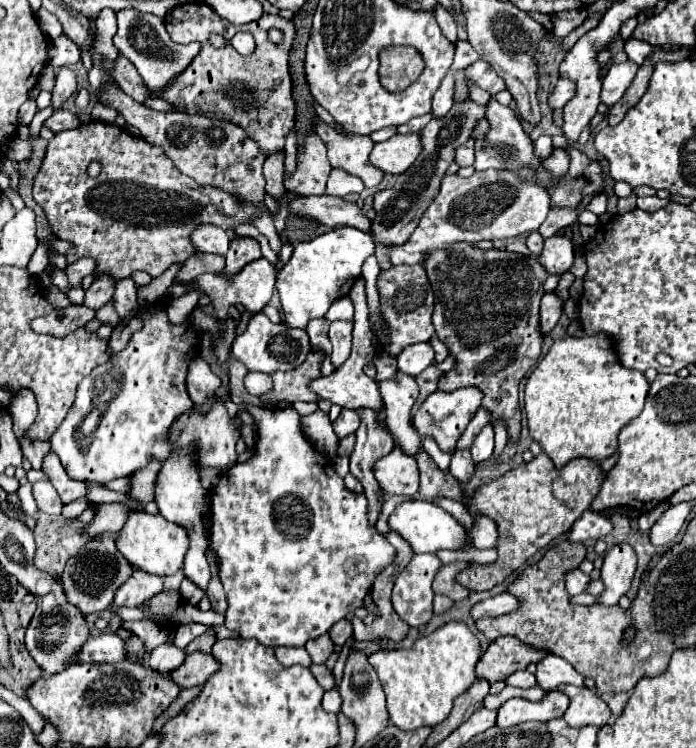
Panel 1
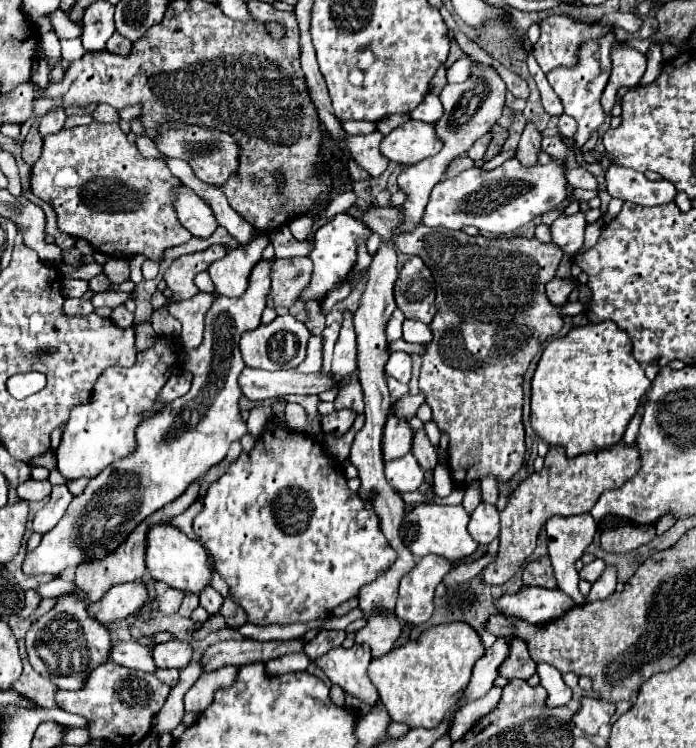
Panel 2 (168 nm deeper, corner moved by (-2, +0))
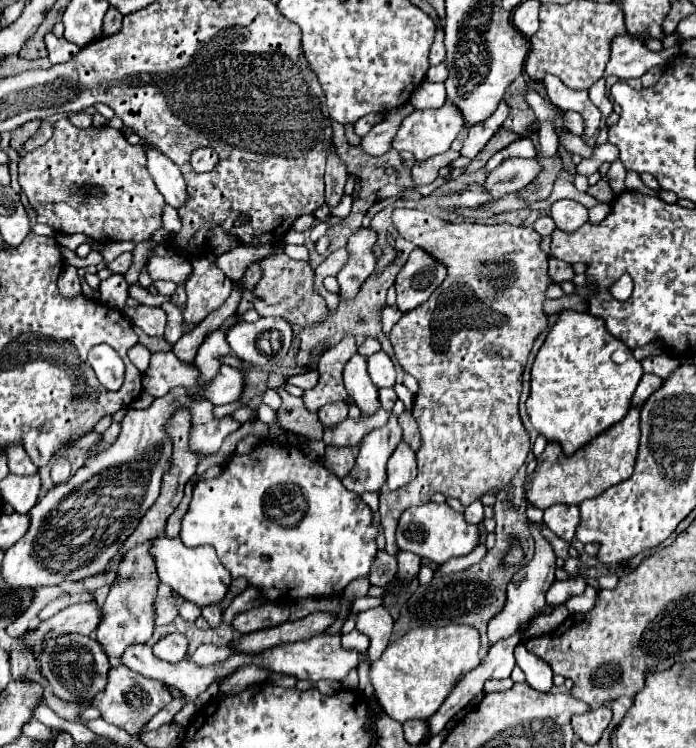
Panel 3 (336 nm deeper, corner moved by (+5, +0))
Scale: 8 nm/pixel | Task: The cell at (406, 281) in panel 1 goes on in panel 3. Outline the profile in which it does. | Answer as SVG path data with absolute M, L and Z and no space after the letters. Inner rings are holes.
M414 249L396 277L398 309L402 313L428 301L432 291L446 279L446 267L424 249Z

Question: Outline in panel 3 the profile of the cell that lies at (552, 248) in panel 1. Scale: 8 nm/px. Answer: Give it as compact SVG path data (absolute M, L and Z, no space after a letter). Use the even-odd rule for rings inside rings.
M560 199L552 205L550 217L556 221L556 227L562 231L576 231L588 221L588 209L572 199Z

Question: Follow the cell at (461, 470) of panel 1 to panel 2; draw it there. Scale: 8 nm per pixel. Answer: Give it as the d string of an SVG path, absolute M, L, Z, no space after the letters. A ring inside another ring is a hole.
M417 505L403 519L401 539L415 557L435 553L435 555L441 555L445 559L459 561L459 559L469 557L477 549L477 543L467 533L467 523L469 523L469 513L461 505L457 505L457 507Z

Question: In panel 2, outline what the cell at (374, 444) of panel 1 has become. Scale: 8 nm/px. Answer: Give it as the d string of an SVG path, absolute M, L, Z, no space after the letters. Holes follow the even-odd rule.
M351 375L345 385L339 389L339 395L335 399L335 409L341 407L349 407L357 413L363 413L363 393L361 393L361 385L357 375Z

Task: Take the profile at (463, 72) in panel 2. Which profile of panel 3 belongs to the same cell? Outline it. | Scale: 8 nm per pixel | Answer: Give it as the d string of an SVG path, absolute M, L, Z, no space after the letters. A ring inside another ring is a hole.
M440 63L436 67L430 67L426 73L426 81L446 81L448 71L446 71L446 63Z

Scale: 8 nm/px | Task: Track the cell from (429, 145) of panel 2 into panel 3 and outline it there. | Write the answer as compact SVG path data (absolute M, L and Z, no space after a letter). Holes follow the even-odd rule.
M446 101L440 109L422 109L422 111L414 111L410 113L404 123L400 125L392 147L396 151L410 151L414 153L416 161L426 161L438 153L444 153L450 149L452 141L464 131L466 121L462 117L462 113L452 105L452 101Z

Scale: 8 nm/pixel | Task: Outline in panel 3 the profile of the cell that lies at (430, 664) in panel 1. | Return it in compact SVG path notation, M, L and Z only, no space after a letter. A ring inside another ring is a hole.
M446 625L412 629L402 639L390 643L382 657L372 663L370 679L376 697L392 719L428 719L440 709L456 681L480 665L480 635L470 625Z

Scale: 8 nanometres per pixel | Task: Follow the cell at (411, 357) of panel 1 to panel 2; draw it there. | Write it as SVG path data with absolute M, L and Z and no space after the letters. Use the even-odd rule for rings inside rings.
M395 351L389 355L389 361L385 365L387 373L391 377L395 377L397 381L401 383L409 383L411 379L411 371L413 371L413 361L411 361L411 355L409 353L403 353L403 351Z

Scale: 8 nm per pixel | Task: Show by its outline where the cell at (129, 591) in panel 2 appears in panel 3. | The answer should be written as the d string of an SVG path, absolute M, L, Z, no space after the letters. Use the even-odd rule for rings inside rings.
M96 601L70 605L62 611L58 611L54 617L42 621L34 631L24 633L20 637L20 641L24 641L24 645L32 653L38 653L42 641L46 641L46 639L56 639L56 637L70 635L70 633L90 635L96 629L96 625L100 623L100 619L102 619L102 607Z

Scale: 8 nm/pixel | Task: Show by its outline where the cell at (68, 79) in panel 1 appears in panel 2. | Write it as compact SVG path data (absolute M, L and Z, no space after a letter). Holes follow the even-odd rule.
M55 109L55 111L47 113L47 117L41 119L39 131L41 131L41 135L55 133L55 131L63 129L63 123L65 123L65 111L63 111L63 109Z

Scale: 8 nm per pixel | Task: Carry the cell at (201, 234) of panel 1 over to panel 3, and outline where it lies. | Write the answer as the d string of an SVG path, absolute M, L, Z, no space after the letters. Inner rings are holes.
M146 143L146 157L148 157L148 171L158 187L158 191L164 195L164 199L172 205L172 207L180 207L186 199L188 199L188 191L184 185L184 177L178 169L178 165L174 165L168 157L164 157L164 153L160 153L160 149L156 149L154 145Z

